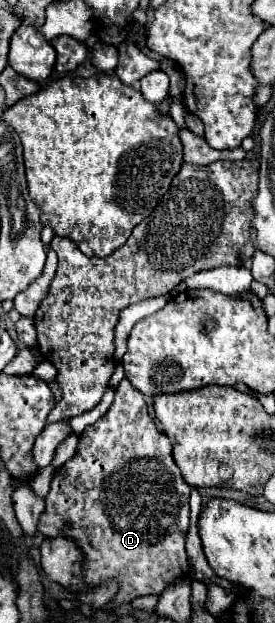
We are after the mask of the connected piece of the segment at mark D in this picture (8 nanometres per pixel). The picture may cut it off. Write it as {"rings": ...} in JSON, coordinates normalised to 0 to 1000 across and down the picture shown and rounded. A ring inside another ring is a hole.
{"rings":[[[458,608],[436,612],[393,663],[342,682],[320,682],[284,705],[276,730],[196,759],[182,791],[167,795],[167,817],[138,836],[138,852],[167,862],[240,859],[291,875],[313,894],[305,929],[320,939],[364,939],[371,933],[422,926],[436,949],[415,971],[451,971],[524,955],[575,955],[625,929],[676,923],[691,913],[669,884],[669,859],[684,852],[691,827],[691,778],[676,778],[625,737],[618,705],[567,689],[516,631],[502,631]]]}

